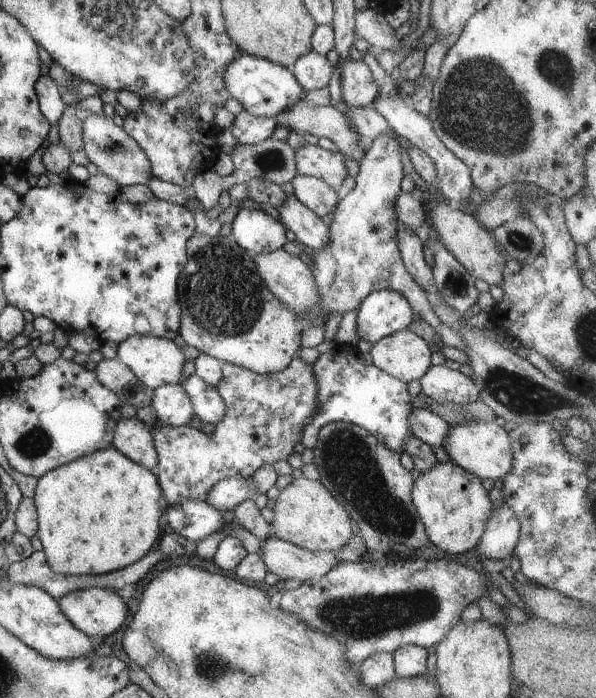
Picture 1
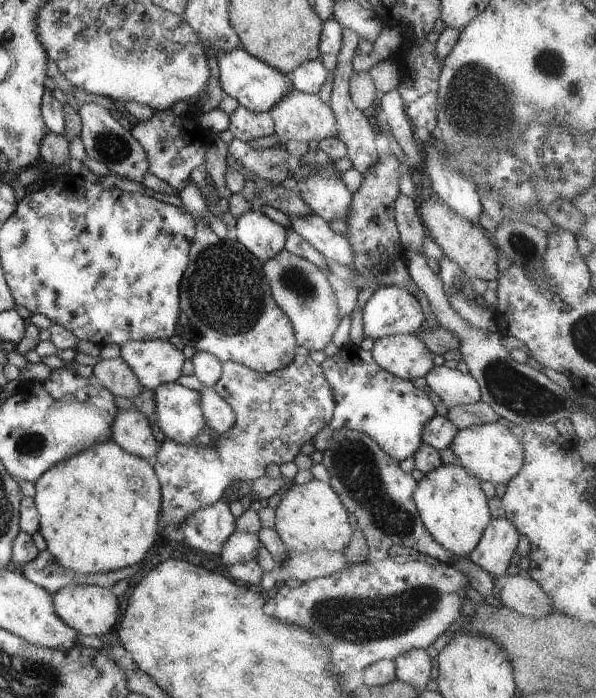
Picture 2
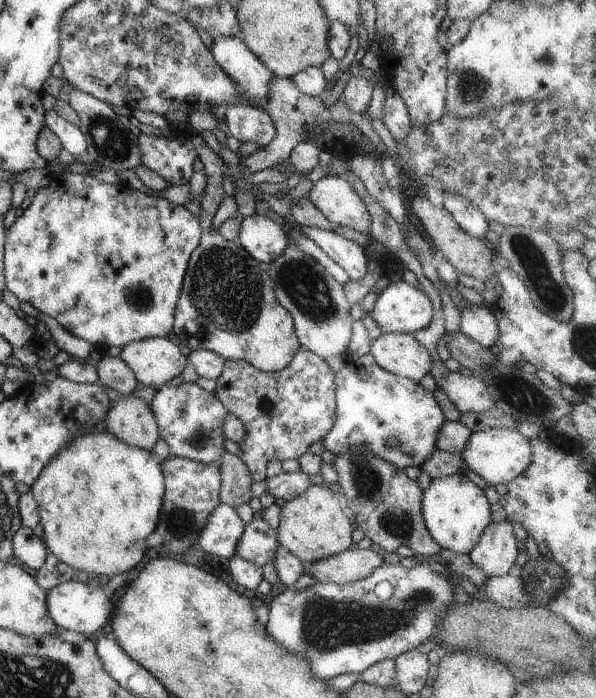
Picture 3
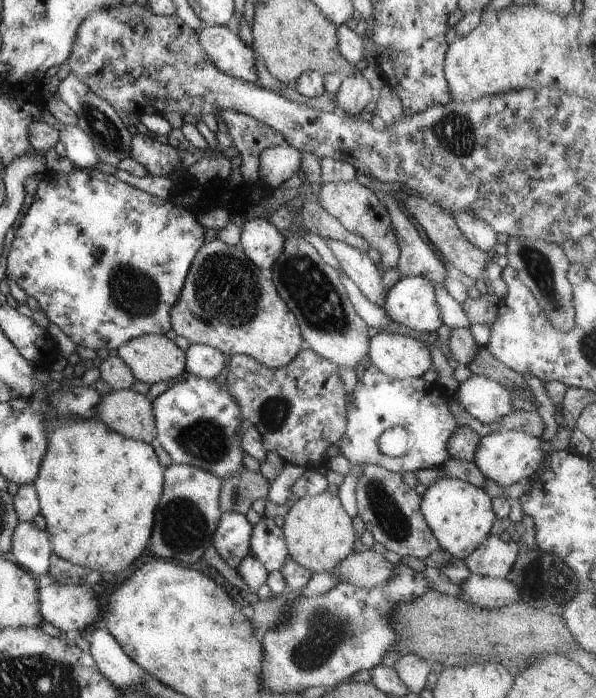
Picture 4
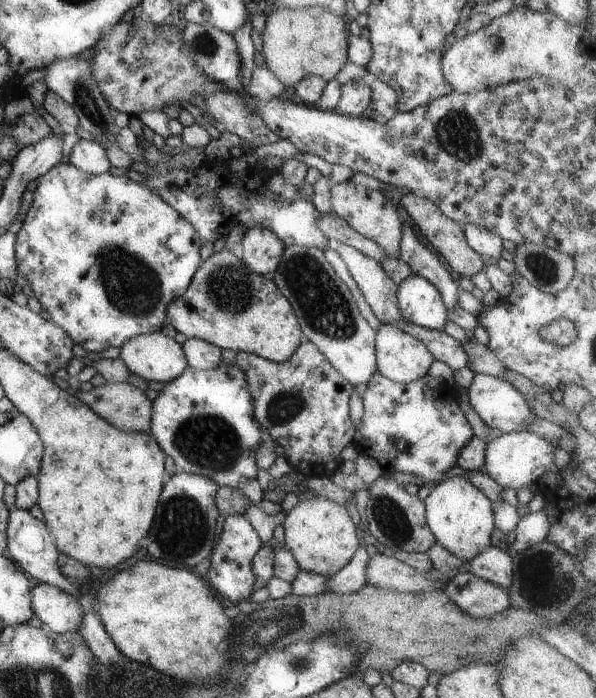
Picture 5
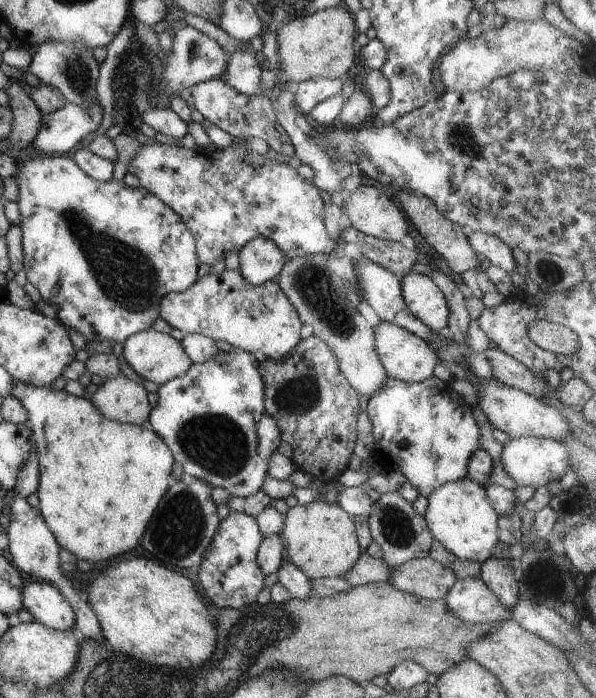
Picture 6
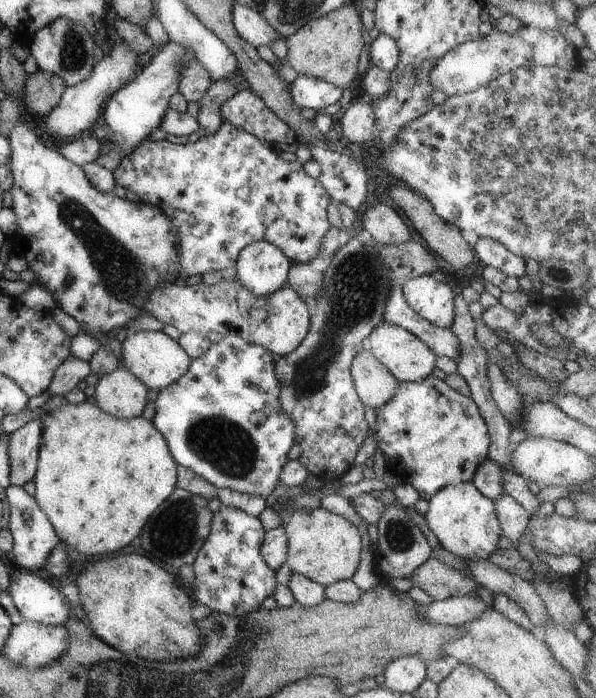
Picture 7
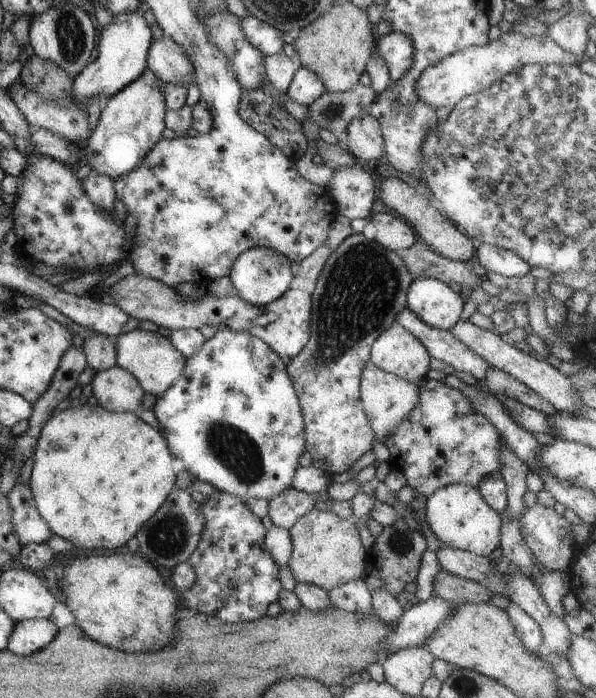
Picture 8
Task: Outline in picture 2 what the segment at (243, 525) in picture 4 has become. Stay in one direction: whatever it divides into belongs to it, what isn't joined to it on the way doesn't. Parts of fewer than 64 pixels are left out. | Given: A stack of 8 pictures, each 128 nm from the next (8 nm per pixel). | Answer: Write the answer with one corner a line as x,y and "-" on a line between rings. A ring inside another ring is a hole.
220,500
190,514
178,530
192,548
218,556
224,542
236,530
236,517
232,516
229,503

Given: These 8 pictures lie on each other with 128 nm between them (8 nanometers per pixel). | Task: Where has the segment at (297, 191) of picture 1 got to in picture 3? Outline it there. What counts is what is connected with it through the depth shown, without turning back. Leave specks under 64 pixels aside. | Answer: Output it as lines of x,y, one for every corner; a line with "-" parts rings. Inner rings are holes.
327,175
313,183
308,198
335,227
348,226
370,234
372,216
347,176

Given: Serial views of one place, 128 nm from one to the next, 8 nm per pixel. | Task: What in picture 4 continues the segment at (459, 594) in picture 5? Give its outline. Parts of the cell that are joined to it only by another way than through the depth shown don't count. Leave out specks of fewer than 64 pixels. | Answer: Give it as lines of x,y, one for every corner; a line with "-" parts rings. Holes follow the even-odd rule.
471,572
461,588
461,598
484,609
512,606
522,600
520,590
510,578
485,577

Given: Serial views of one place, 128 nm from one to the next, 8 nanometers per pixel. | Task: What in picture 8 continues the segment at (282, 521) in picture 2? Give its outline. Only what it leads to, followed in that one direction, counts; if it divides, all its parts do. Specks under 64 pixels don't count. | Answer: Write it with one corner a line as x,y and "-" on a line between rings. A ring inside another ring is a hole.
314,508
307,514
304,514
289,529
293,550
288,567
290,567
290,571
292,571
292,575
294,575
297,583
318,586
326,591
330,591
348,582
362,579
366,573
365,559
367,558
367,551
362,545
356,527
350,519
339,518
336,514
329,511

